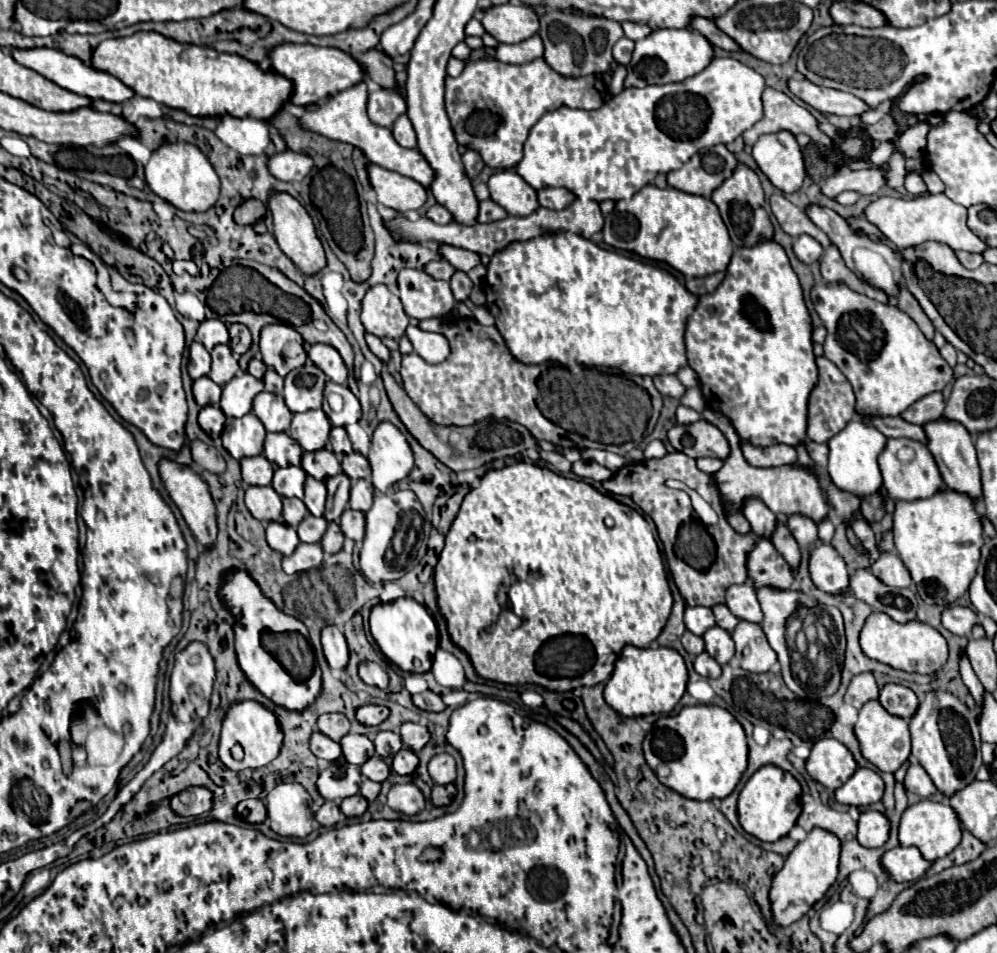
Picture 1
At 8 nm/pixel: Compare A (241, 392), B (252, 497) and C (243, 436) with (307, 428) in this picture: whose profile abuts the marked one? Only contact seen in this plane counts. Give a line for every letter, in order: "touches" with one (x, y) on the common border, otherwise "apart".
A: apart
B: apart
C: apart

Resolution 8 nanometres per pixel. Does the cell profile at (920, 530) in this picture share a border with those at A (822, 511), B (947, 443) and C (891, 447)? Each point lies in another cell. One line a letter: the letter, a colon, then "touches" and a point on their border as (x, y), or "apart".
A: apart
B: touches (961, 492)
C: touches (920, 498)

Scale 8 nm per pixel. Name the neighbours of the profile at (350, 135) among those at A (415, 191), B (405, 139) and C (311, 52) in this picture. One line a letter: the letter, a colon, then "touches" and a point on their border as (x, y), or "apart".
A: touches (399, 174)
B: touches (398, 142)
C: touches (341, 91)

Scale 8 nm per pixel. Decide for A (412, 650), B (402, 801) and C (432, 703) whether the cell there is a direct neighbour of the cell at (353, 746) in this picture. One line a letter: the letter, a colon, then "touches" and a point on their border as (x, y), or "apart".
A: apart
B: apart
C: apart

